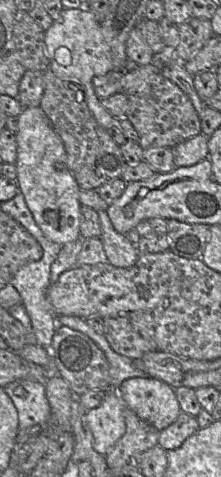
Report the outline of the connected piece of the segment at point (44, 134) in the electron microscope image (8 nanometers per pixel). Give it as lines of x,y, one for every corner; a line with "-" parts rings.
40,106
25,107
17,131
17,184
43,232
64,245
81,237
80,191
69,166
64,144

